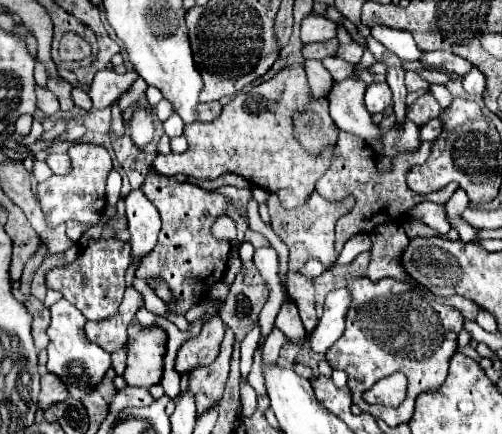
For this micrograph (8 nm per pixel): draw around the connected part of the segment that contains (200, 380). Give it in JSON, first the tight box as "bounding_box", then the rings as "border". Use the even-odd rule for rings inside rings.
{"bounding_box":[188,329,234,415],"border":[[[226,329],[226,335],[220,345],[220,353],[218,353],[216,361],[208,367],[194,369],[188,377],[188,389],[194,395],[198,415],[208,411],[208,407],[214,407],[222,397],[224,385],[228,379],[228,369],[230,369],[232,343],[234,343],[234,333],[230,329]]]}

